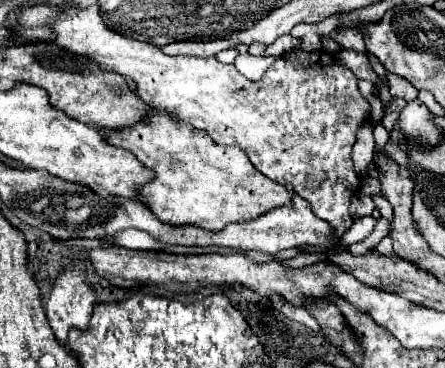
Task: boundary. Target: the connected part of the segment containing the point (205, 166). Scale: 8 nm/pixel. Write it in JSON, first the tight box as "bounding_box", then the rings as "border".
{"bounding_box":[98,108,290,230],"border":[[[148,108],[146,118],[136,122],[134,126],[124,126],[120,130],[114,128],[98,128],[102,138],[110,142],[112,146],[124,148],[132,152],[146,168],[154,172],[154,180],[144,184],[138,190],[138,200],[146,204],[156,218],[168,224],[194,224],[206,230],[222,230],[230,222],[246,222],[250,218],[256,218],[258,214],[264,214],[272,208],[290,204],[290,194],[282,184],[276,184],[274,180],[266,178],[260,174],[250,162],[248,156],[242,152],[238,146],[220,146],[216,144],[204,130],[198,130],[190,126],[188,122],[182,122],[178,116],[158,110],[158,108]]]}

